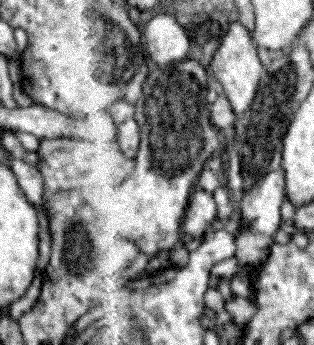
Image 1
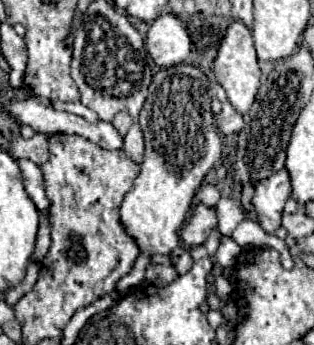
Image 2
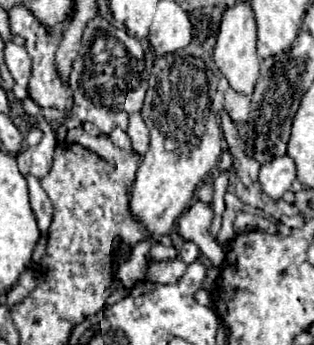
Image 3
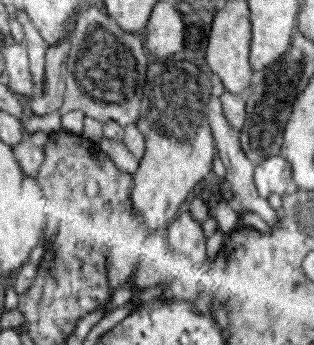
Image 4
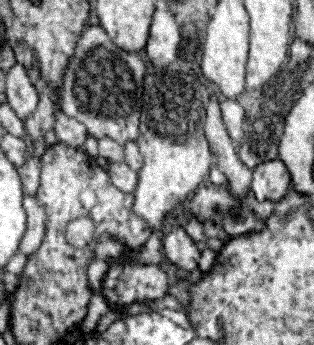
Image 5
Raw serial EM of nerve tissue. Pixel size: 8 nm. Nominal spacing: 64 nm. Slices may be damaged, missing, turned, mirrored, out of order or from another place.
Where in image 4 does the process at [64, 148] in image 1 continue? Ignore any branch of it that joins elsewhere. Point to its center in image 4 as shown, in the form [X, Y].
[71, 282]

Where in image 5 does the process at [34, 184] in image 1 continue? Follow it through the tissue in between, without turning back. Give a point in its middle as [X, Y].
[35, 235]

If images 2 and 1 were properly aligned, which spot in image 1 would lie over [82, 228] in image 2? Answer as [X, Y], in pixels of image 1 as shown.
[85, 234]

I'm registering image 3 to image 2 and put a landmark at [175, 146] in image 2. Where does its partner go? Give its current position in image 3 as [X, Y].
[175, 137]

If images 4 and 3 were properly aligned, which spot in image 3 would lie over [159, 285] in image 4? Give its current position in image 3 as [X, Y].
[152, 275]

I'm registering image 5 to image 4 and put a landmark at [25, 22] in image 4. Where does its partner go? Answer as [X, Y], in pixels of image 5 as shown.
[22, 35]

